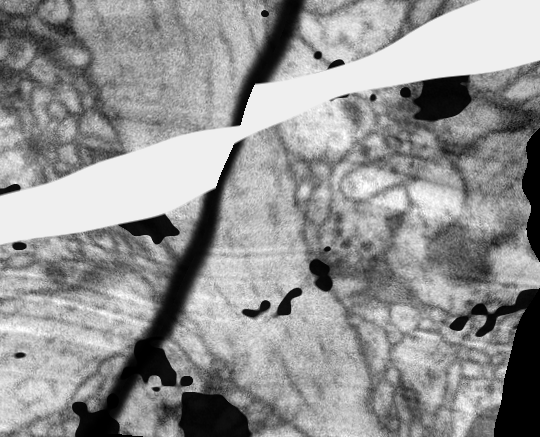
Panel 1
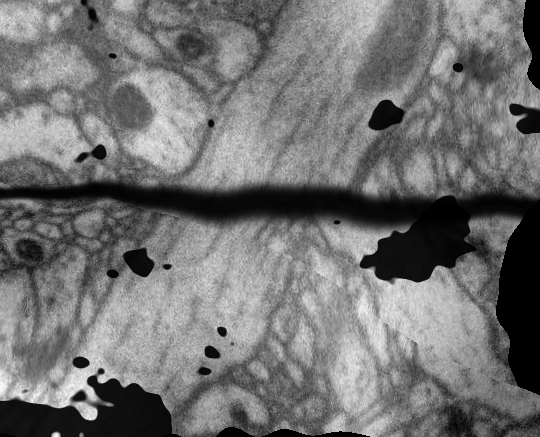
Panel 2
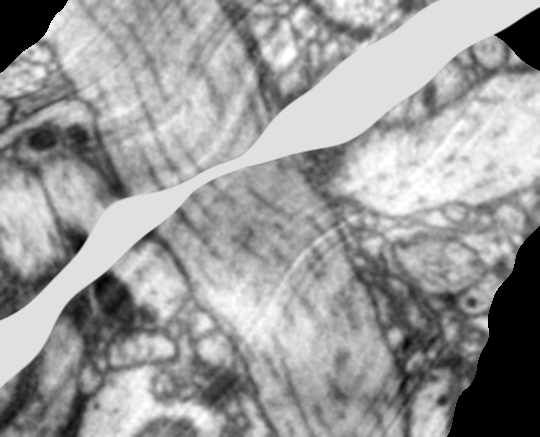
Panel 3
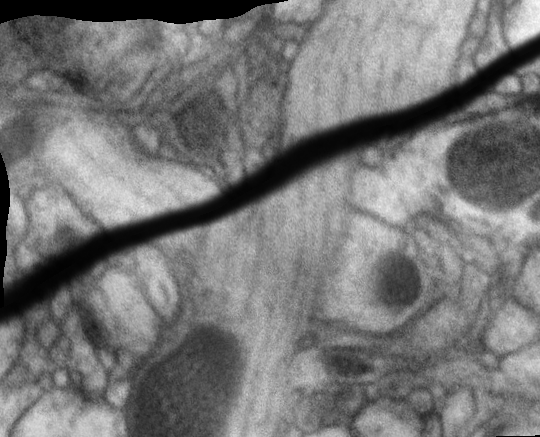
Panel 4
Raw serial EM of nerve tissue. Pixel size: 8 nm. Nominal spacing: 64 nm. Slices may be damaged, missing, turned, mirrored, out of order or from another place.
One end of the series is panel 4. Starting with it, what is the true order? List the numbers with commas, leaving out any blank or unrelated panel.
4, 2, 3, 1

